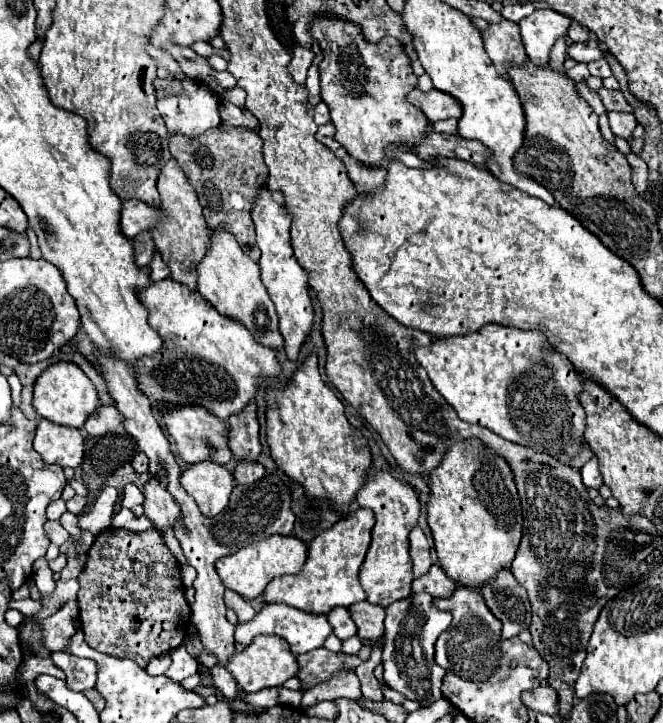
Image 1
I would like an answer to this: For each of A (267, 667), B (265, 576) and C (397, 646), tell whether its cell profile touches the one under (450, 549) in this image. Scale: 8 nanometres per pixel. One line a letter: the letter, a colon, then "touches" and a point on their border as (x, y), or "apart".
A: apart
B: apart
C: apart

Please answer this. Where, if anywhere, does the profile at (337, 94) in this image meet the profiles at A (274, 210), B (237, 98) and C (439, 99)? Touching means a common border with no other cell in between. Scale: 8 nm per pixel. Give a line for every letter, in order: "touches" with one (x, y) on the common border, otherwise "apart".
A: apart
B: apart
C: touches (417, 107)

